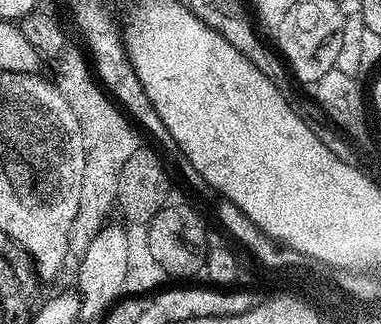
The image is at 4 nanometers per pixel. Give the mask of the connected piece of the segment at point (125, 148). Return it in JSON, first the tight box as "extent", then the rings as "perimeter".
{"extent":[55,45,141,248],"perimeter":[[[63,45],[61,50],[55,55],[57,62],[57,76],[55,76],[57,85],[66,99],[69,100],[69,106],[78,118],[81,124],[82,136],[86,141],[87,158],[85,166],[85,175],[81,184],[81,204],[79,205],[77,216],[74,220],[74,228],[72,230],[72,245],[82,248],[91,241],[96,231],[102,229],[103,223],[109,212],[110,206],[116,201],[116,181],[118,180],[118,172],[123,168],[125,161],[133,155],[133,152],[141,146],[141,140],[135,136],[132,121],[124,114],[124,111],[114,102],[98,79],[92,72],[88,57],[84,51],[77,52],[71,48],[72,45]]]}

